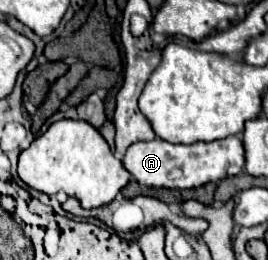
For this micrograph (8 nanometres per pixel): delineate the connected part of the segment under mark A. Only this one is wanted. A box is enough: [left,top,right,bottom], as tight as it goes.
[122,135,244,189]

